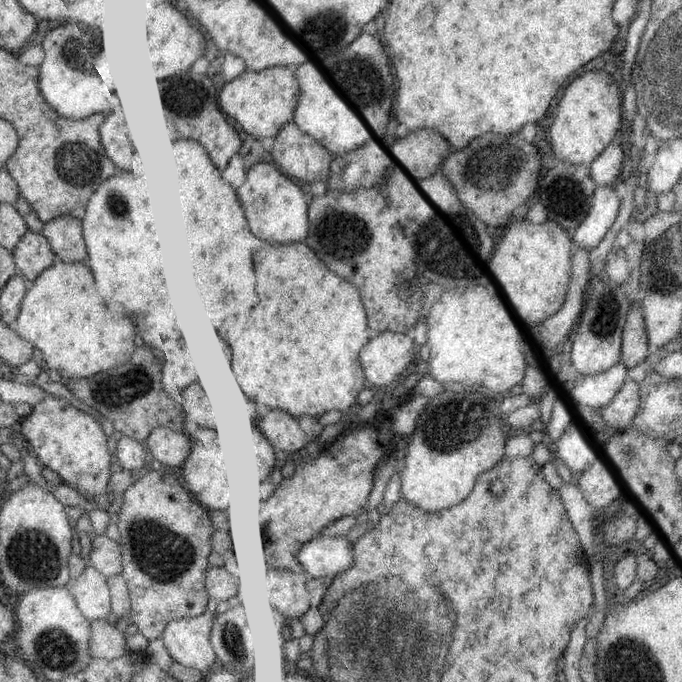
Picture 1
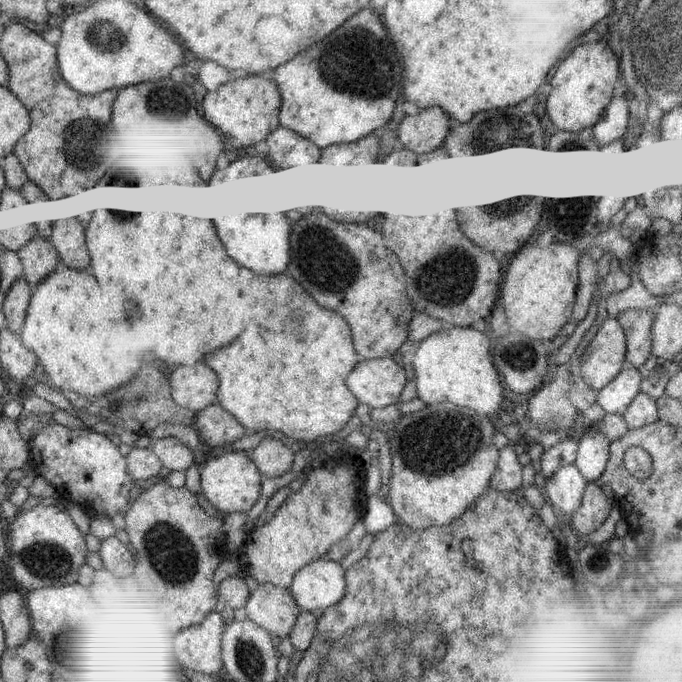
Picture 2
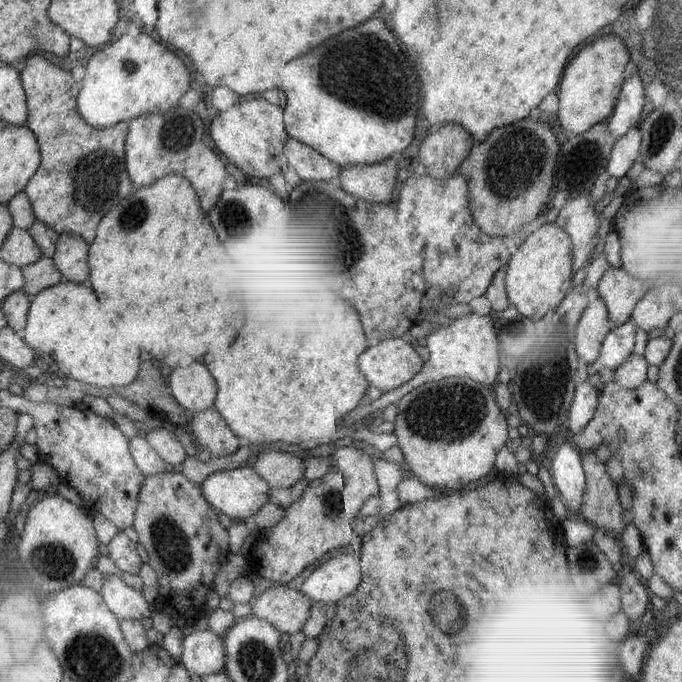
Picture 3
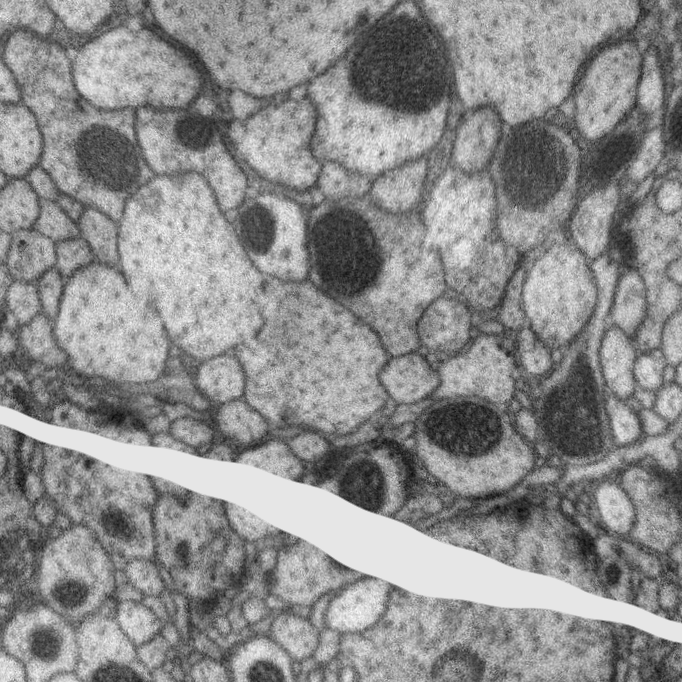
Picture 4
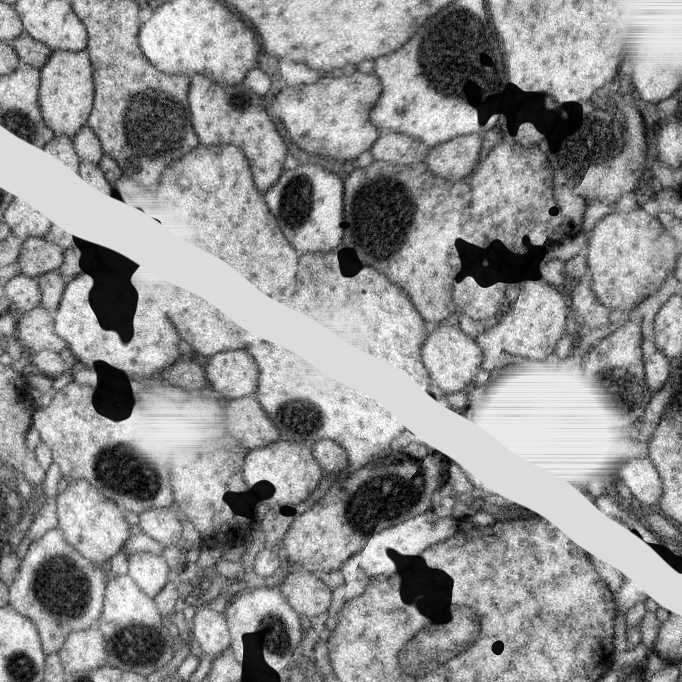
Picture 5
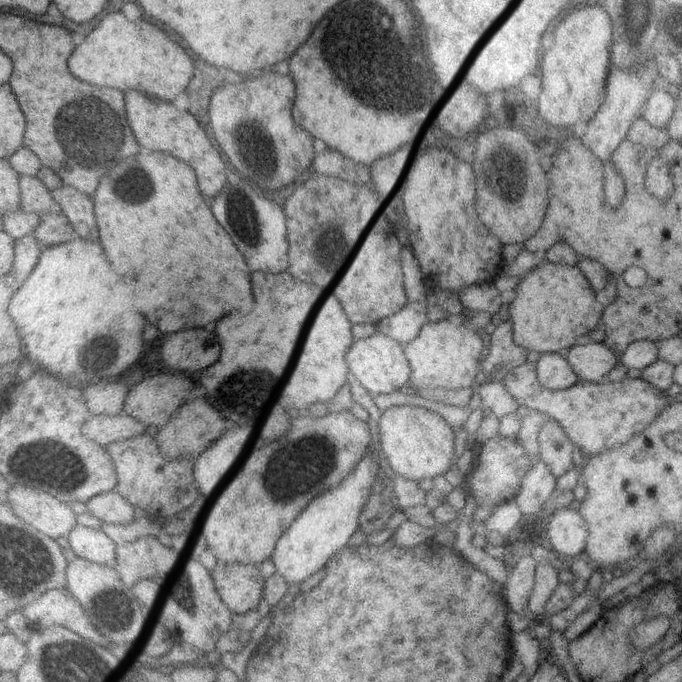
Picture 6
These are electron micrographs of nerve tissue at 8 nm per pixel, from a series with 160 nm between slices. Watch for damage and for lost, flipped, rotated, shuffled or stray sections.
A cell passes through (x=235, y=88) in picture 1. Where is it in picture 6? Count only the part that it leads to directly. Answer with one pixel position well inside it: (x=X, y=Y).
(x=253, y=125)

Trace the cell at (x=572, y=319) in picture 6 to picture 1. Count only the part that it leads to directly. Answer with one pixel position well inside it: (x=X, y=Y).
(x=528, y=275)

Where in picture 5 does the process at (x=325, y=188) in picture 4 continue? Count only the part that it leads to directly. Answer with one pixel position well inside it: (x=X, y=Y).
(x=391, y=148)

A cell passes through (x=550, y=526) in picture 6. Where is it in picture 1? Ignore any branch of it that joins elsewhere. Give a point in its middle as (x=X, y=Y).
(x=577, y=447)

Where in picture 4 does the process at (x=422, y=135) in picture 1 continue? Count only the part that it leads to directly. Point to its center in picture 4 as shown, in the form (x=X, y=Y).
(x=474, y=144)

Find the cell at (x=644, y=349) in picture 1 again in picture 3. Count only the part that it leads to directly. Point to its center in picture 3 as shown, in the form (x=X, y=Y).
(x=620, y=293)

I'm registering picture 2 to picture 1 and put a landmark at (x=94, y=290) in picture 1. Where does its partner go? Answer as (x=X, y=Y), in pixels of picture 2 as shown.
(x=97, y=294)

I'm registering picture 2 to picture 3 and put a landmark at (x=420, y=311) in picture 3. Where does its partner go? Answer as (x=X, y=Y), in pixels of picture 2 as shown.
(x=413, y=329)

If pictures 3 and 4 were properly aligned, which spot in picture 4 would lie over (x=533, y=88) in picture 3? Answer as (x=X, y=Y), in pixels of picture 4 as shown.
(x=548, y=90)

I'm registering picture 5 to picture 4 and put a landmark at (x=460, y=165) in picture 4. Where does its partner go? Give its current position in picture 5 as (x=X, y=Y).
(x=502, y=142)

